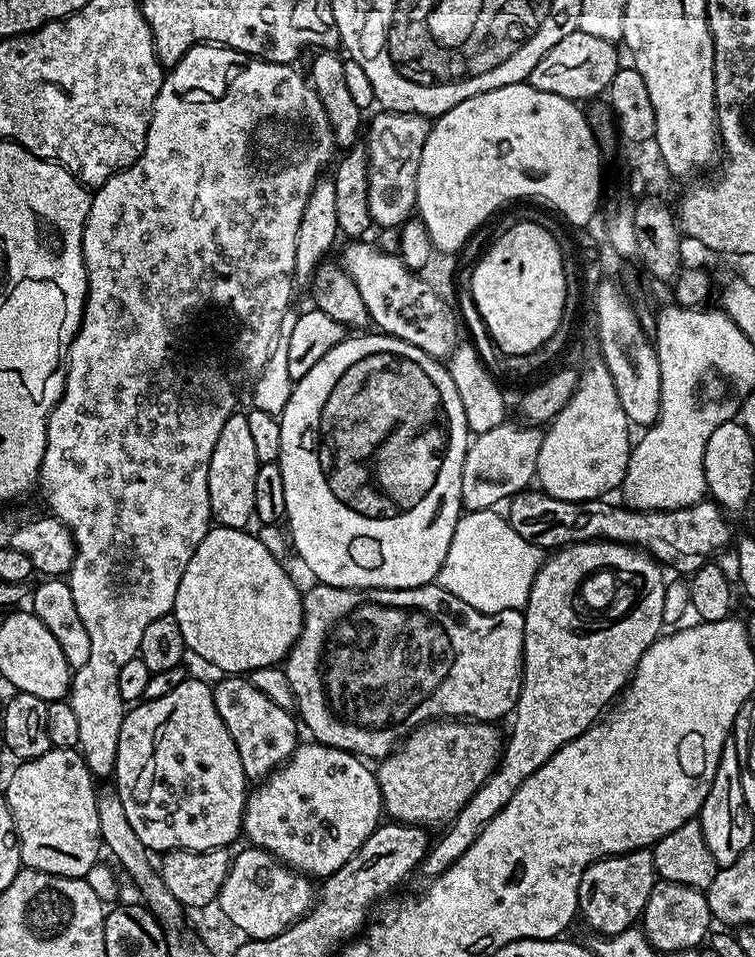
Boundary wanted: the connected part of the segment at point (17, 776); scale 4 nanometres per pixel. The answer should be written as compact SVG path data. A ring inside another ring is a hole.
M53 747L42 758L15 766L2 795L16 827L21 865L55 876L87 877L101 859L102 841L96 805L98 785L84 757L74 748Z

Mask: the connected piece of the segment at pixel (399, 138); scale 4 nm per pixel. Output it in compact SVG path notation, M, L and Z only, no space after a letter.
M377 111L372 121L367 121L364 149L368 160L367 198L373 225L380 228L399 229L408 223L416 210L416 183L418 162L422 158L424 140L432 129L429 117L416 112Z

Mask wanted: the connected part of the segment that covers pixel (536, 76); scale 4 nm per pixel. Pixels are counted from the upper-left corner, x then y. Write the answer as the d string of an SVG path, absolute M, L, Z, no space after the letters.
M579 30L571 32L562 38L562 42L558 42L558 46L550 46L550 50L546 50L542 62L530 70L526 83L534 86L534 90L546 90L546 94L558 94L567 100L595 101L607 93L614 74L622 67L616 47L613 41L606 38L594 38L594 34Z

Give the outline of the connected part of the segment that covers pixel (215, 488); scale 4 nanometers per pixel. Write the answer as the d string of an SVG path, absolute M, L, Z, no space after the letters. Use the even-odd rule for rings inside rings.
M243 411L233 412L230 418L226 418L226 426L218 433L218 442L214 445L214 454L210 454L210 510L212 519L222 528L243 528L249 527L248 523L253 523L256 511L254 510L254 485L258 479L260 469L260 459L256 453L254 442L250 435L250 422Z

